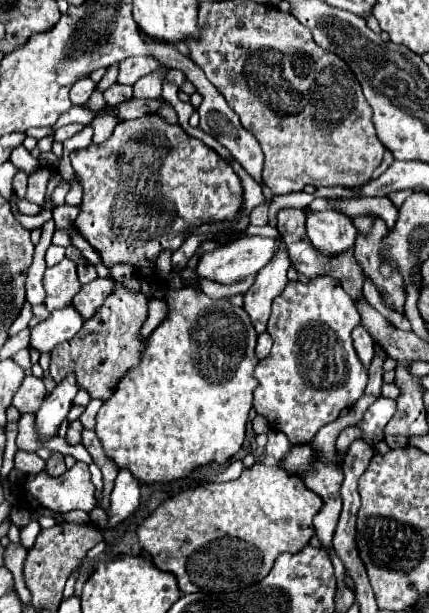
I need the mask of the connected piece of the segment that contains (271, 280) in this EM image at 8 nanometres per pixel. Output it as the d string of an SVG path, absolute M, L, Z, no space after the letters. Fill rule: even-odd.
M281 233L277 235L275 241L279 243L279 255L275 255L275 259L271 259L271 263L267 263L267 267L263 267L263 271L257 273L255 283L245 293L245 303L243 303L243 309L249 313L257 333L265 331L267 319L271 313L271 303L285 289L285 285L289 281L287 269L289 269L291 261L289 261L287 245L285 245Z

